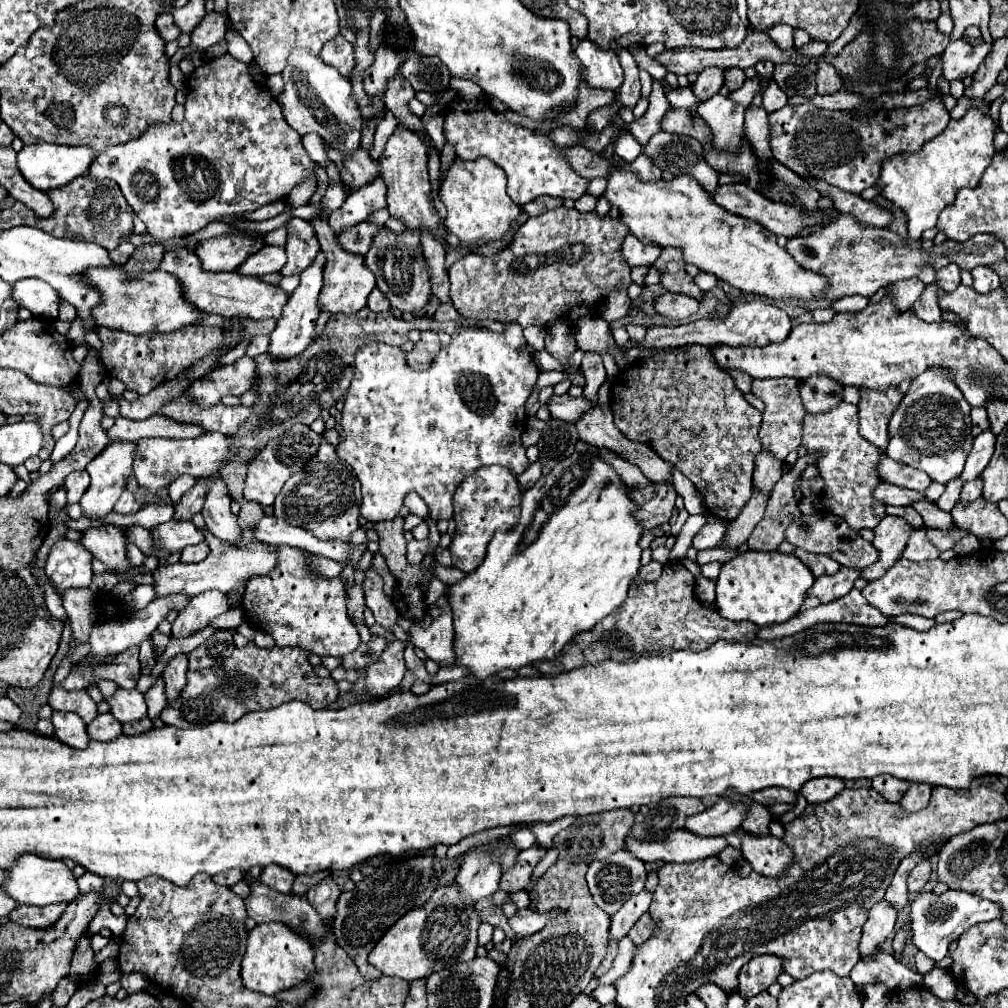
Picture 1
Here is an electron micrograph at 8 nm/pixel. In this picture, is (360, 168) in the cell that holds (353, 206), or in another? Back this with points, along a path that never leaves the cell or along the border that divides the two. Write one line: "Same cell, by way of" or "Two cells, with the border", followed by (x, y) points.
Two cells, with the border (348, 191), (359, 190), (360, 188), (362, 188), (362, 186), (367, 186), (373, 183), (373, 181), (375, 181), (376, 178), (381, 177)

